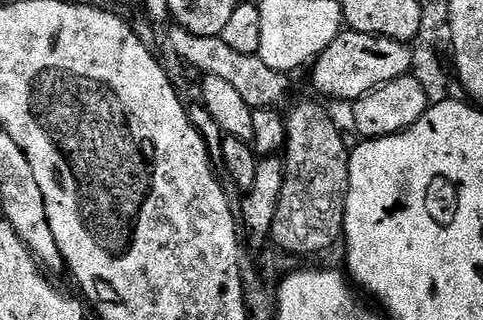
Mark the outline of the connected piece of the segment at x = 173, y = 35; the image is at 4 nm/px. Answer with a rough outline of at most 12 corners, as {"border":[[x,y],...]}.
{"border":[[171,27],[182,65],[223,78],[250,108],[272,108],[290,77],[220,36]]}

